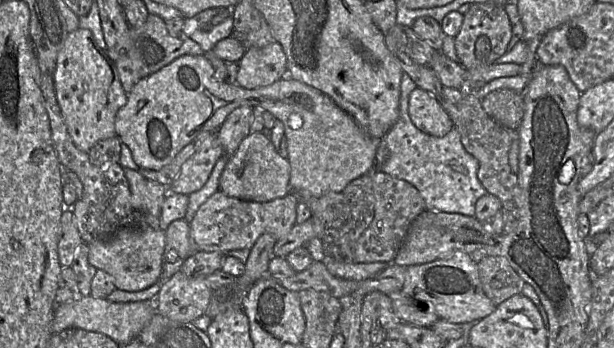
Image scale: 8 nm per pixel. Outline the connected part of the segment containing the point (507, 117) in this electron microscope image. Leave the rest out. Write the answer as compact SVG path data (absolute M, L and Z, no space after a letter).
M508 88L497 89L481 99L481 106L502 127L518 130L524 115L523 93Z

